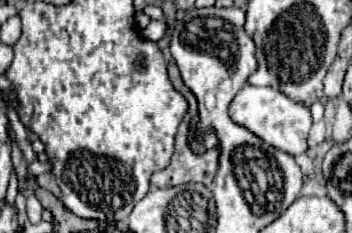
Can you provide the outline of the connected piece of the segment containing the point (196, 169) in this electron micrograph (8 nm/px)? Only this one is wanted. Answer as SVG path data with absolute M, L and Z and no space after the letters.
M174 61L168 63L168 77L170 77L172 85L174 85L174 87L188 99L188 103L190 103L190 111L186 113L186 117L184 117L182 123L180 123L178 135L176 135L176 151L174 151L174 157L172 157L170 165L168 165L166 169L162 169L162 171L156 171L156 173L150 177L150 183L152 183L154 187L174 187L174 185L184 185L184 183L196 181L196 183L204 183L206 187L210 187L212 181L214 181L214 177L216 177L216 171L218 171L218 153L220 153L220 149L214 147L214 149L204 151L202 155L196 155L196 153L190 149L190 145L188 145L188 139L190 139L190 121L192 121L192 117L198 113L196 97L194 97L194 95L190 93L190 89L186 89L186 85L182 83L178 65L176 65Z

